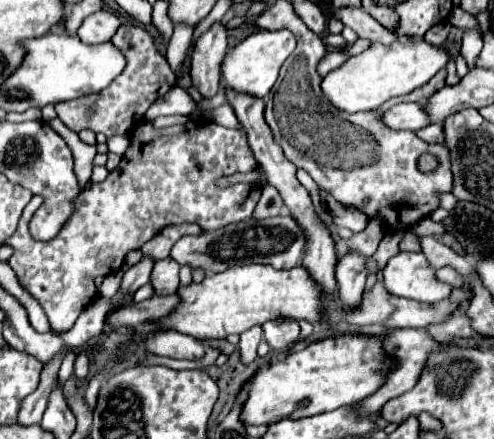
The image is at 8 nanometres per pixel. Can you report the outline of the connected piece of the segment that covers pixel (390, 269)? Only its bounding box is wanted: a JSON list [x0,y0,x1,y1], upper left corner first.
[382,253,452,303]

